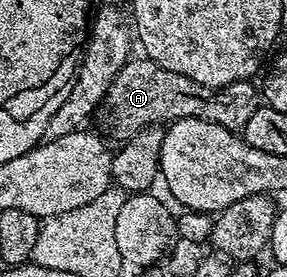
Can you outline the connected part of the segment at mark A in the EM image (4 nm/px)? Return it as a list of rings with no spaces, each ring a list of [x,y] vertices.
[[[146,57],[130,58],[128,63],[119,69],[115,81],[107,89],[103,112],[105,111],[105,123],[118,135],[118,140],[128,141],[132,135],[139,133],[139,129],[154,125],[168,125],[177,119],[202,119],[211,121],[215,125],[223,125],[228,131],[244,132],[247,120],[251,113],[259,105],[259,87],[256,82],[250,80],[235,81],[234,84],[223,85],[222,87],[208,87],[193,81],[191,77],[180,76],[179,73],[168,72],[155,61]]]

